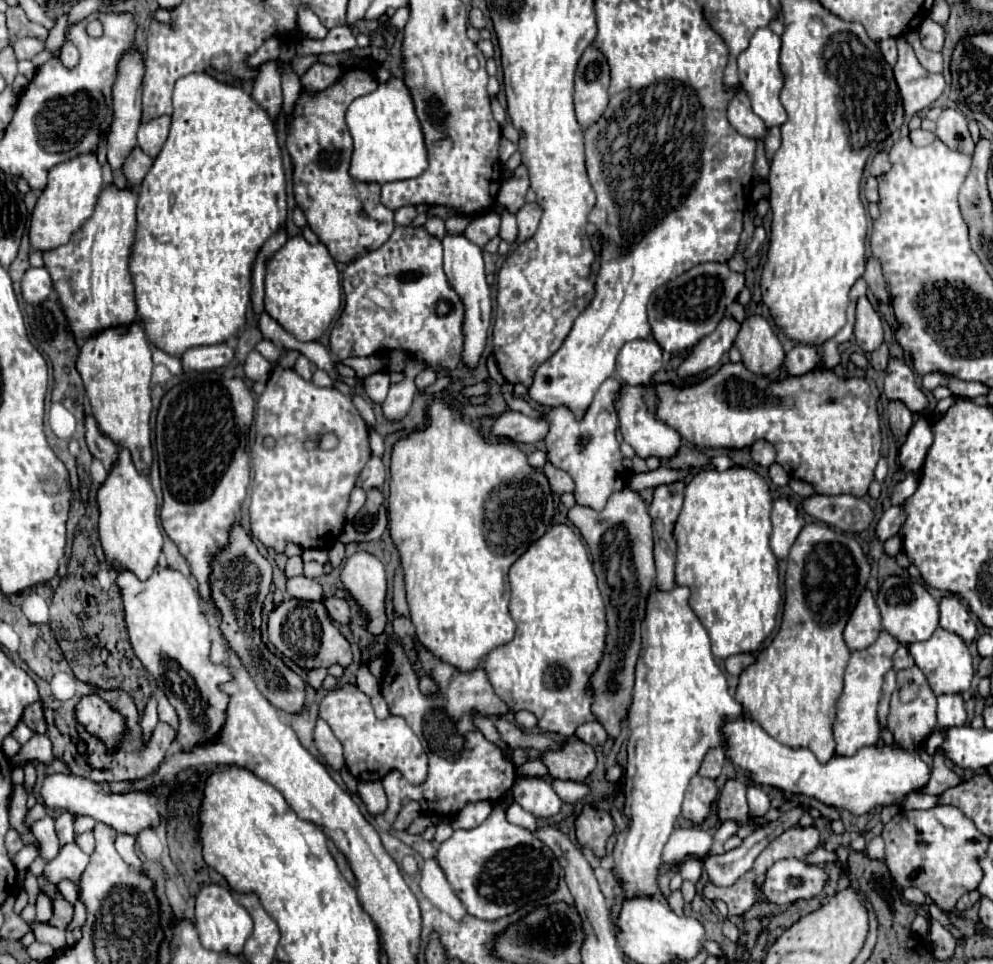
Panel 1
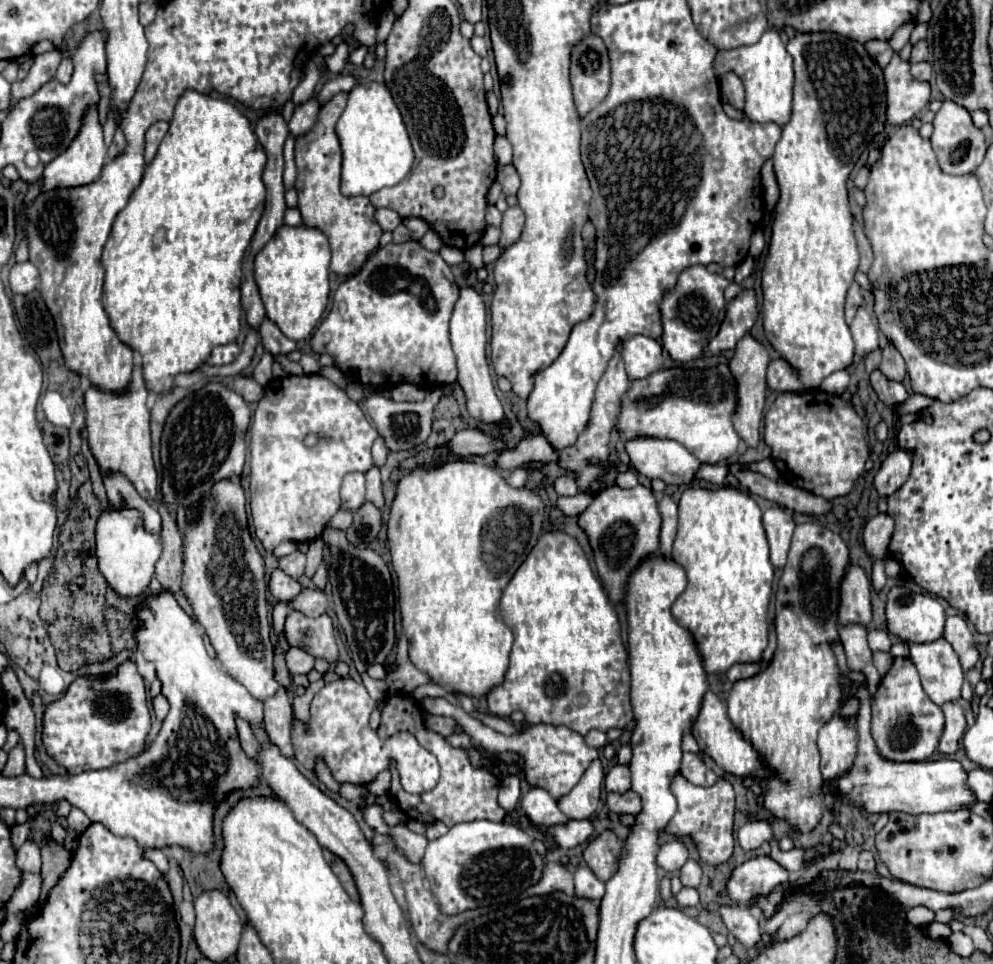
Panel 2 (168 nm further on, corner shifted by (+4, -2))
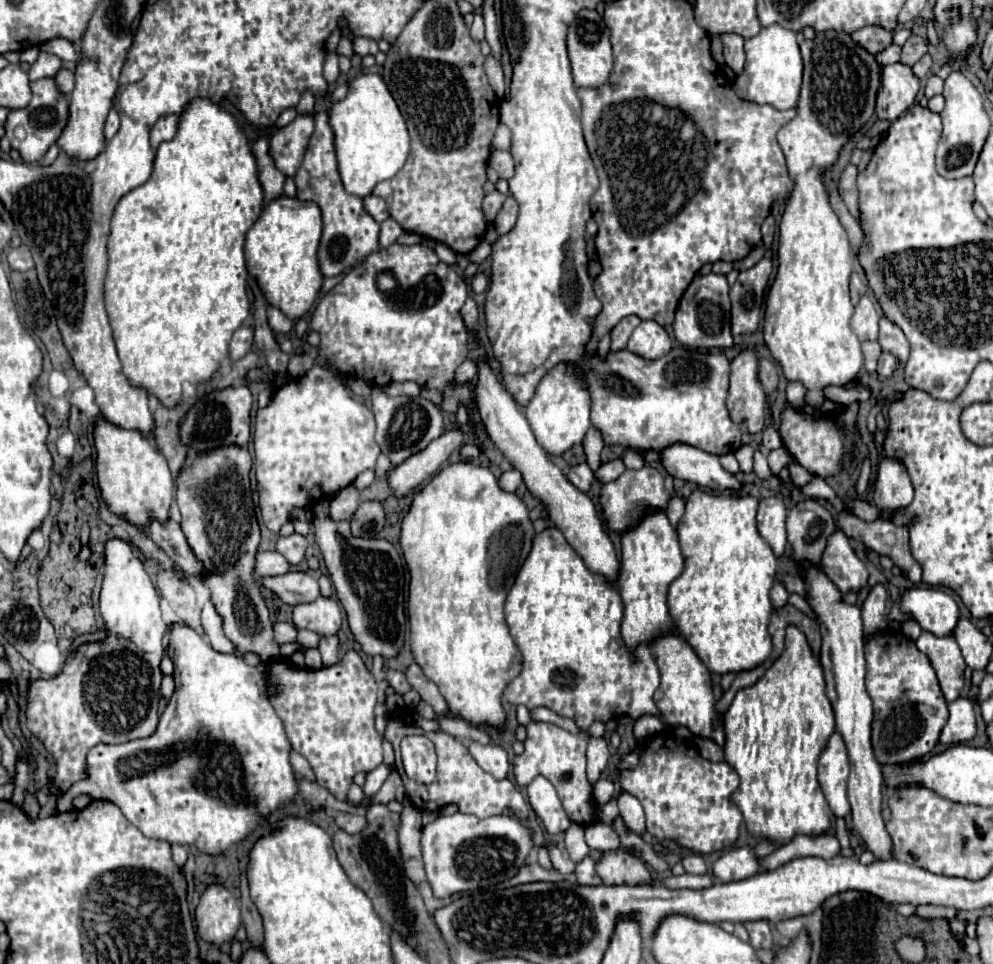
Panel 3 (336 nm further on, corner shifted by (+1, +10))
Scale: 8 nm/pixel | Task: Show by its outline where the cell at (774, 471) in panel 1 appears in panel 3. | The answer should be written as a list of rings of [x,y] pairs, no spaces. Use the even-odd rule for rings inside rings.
[[[742,446],[738,452],[736,452],[736,458],[740,462],[740,470],[742,472],[752,472],[752,448],[750,446]]]

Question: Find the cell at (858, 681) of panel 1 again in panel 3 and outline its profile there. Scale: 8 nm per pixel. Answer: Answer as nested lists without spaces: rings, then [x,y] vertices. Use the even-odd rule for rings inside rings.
[[[834,732],[828,740],[826,750],[820,756],[818,762],[818,782],[820,788],[836,816],[850,814],[850,804],[846,798],[846,782],[848,782],[848,752],[844,746],[844,740],[838,732]]]

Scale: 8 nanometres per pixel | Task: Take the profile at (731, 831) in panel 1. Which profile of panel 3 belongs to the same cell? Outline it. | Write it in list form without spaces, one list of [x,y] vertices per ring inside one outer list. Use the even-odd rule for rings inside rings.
[[[688,854],[684,860],[682,860],[684,868],[688,874],[706,874],[706,863],[704,858],[698,854]]]

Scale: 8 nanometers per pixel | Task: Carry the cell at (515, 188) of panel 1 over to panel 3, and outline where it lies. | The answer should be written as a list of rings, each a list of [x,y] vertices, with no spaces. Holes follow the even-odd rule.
[[[494,150],[490,154],[490,166],[504,180],[510,180],[514,176],[514,160],[512,160],[512,154],[506,150]]]

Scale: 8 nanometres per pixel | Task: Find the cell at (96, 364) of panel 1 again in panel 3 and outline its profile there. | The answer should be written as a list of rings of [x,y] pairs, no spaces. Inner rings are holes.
[[[98,418],[96,422],[94,444],[98,454],[96,476],[106,506],[140,530],[146,530],[154,520],[166,522],[174,500],[174,480],[158,446],[152,444],[142,432],[116,428],[104,418]]]

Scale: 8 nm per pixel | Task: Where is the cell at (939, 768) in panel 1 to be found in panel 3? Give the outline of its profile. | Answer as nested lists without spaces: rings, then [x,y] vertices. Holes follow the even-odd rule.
[[[958,698],[948,704],[950,718],[940,734],[940,744],[952,746],[960,742],[968,742],[976,736],[976,716],[972,702],[968,698]]]

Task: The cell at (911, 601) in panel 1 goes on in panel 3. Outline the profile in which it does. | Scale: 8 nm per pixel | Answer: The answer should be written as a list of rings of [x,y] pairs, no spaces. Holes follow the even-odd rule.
[[[910,588],[902,596],[902,612],[910,614],[922,630],[934,636],[950,636],[960,620],[958,604],[938,588]]]

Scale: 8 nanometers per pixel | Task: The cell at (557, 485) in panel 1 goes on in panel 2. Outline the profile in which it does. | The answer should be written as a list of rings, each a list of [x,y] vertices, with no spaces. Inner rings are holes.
[[[559,476],[555,482],[553,482],[553,488],[559,496],[575,496],[579,490],[577,490],[577,482],[573,476]]]

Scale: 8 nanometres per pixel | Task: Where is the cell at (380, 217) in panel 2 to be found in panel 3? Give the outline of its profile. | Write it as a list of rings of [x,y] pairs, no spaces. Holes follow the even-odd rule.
[[[374,194],[364,196],[364,210],[376,220],[376,222],[384,222],[388,218],[388,210],[386,210],[386,202]]]

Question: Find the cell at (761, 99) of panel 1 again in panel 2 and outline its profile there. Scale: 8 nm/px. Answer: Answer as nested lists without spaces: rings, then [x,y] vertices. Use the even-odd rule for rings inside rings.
[[[765,30],[759,42],[741,46],[735,50],[721,50],[715,58],[715,68],[723,68],[723,74],[735,72],[745,84],[745,116],[751,122],[765,124],[775,122],[785,126],[791,118],[791,92],[793,92],[793,58],[787,54],[785,44],[777,30]]]

